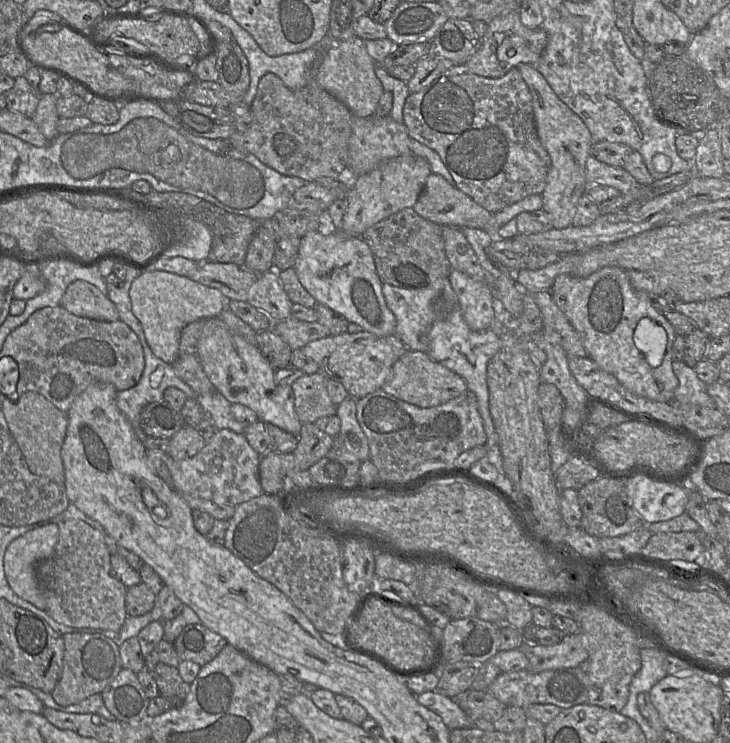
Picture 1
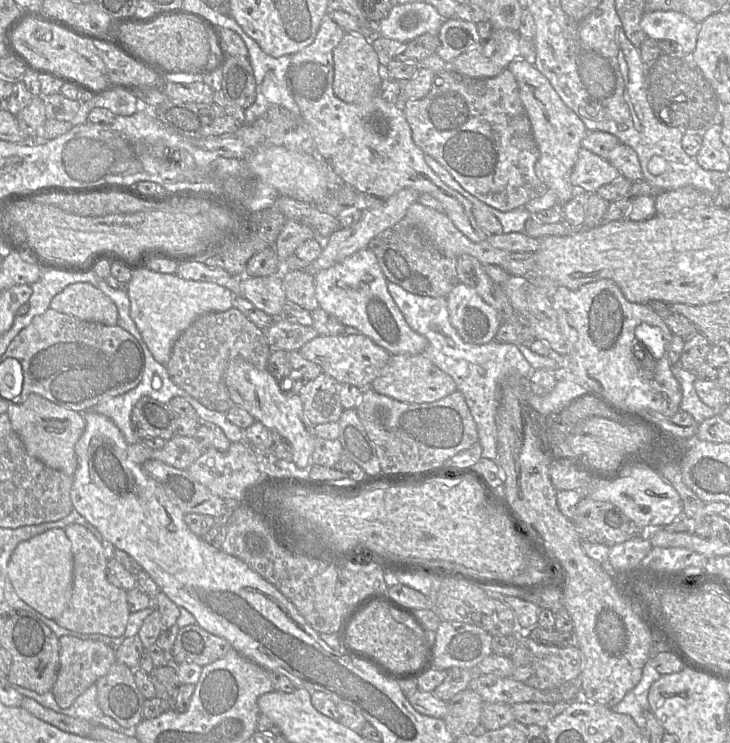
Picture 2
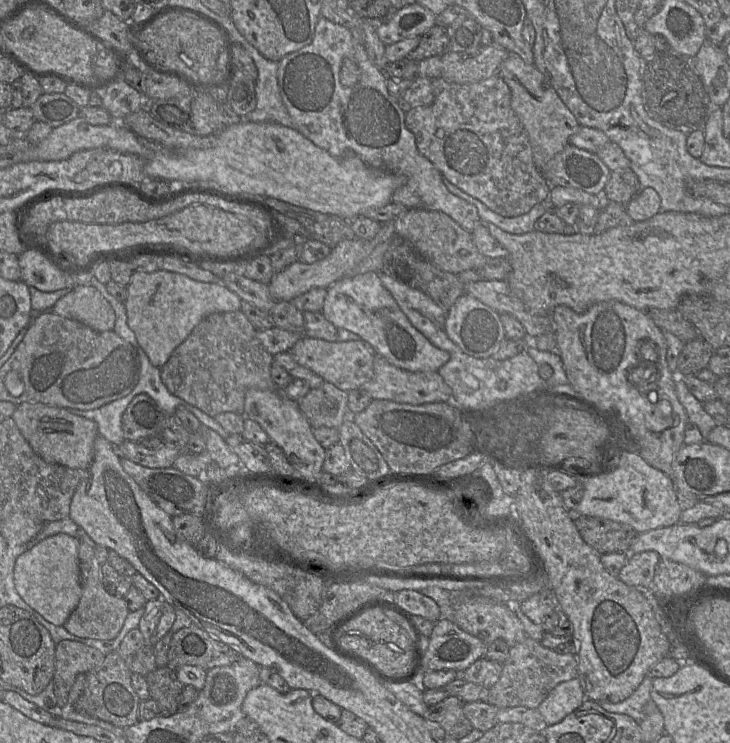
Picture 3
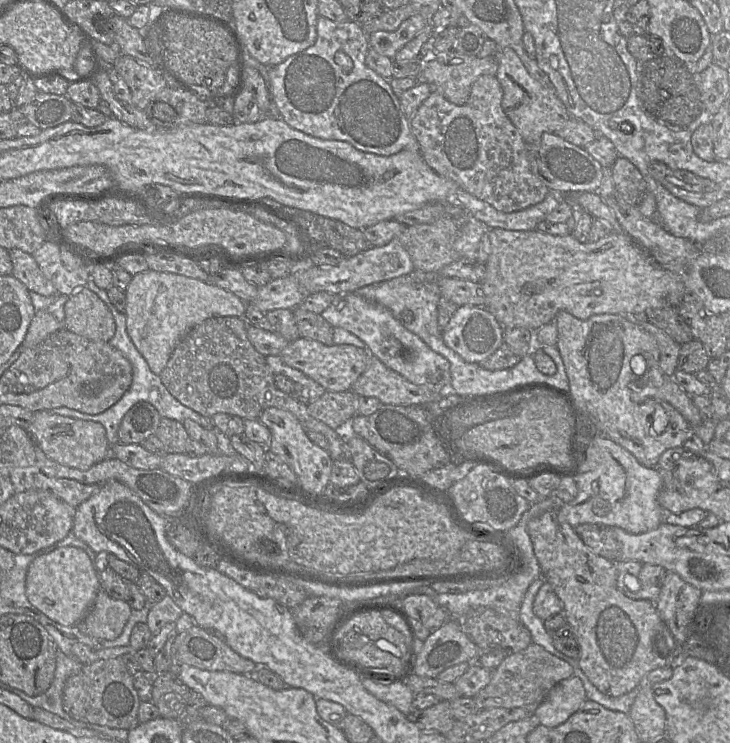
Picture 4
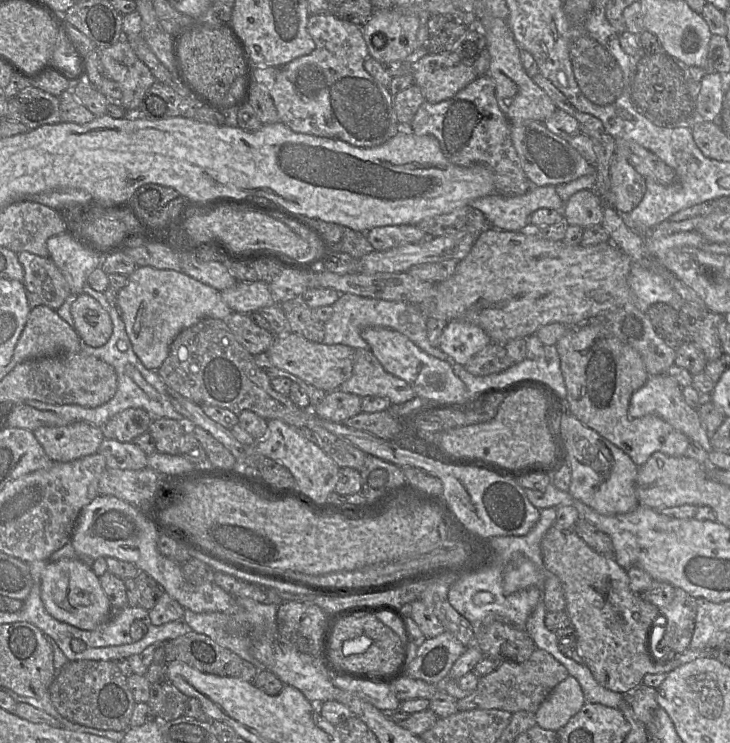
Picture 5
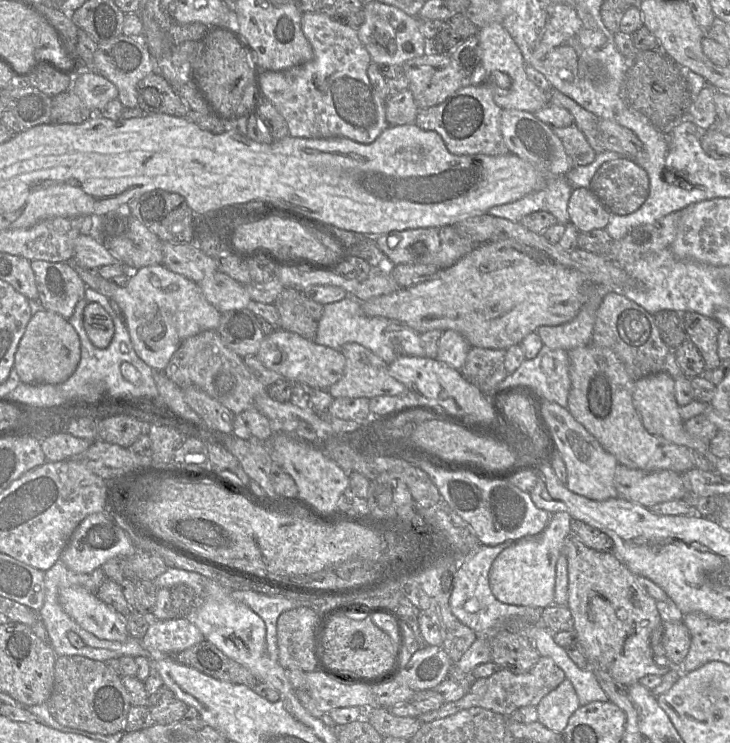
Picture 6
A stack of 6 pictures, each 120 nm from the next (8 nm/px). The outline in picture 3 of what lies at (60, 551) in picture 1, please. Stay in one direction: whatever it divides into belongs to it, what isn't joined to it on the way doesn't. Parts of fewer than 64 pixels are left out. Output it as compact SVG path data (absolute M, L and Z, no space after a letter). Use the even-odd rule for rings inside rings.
M79 541L79 568L81 575L81 597L77 607L71 613L63 627L71 634L82 638L112 640L120 632L130 612L127 602L122 597L109 594L101 577L101 564L96 558L95 549Z

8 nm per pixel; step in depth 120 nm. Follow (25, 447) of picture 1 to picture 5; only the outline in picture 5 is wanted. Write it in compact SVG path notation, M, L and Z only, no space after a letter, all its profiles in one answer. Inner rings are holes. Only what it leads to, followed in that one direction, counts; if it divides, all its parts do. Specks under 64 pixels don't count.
M84 421L60 427L40 427L34 436L53 462L70 462L98 452L105 439L99 427Z

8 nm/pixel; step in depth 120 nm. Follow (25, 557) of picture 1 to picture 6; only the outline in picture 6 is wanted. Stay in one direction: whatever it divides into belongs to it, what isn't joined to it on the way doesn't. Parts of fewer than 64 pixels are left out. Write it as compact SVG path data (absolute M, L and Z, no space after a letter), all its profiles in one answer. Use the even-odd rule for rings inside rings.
M84 587L61 589L59 604L78 625L99 639L123 642L129 637L127 616L115 611Z

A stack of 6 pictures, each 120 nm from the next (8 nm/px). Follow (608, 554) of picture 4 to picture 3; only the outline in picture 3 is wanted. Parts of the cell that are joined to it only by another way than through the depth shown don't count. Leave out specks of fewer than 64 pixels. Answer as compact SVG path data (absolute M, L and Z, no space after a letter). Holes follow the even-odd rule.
M573 515L573 522L586 544L598 553L628 553L639 533L631 526L613 520Z

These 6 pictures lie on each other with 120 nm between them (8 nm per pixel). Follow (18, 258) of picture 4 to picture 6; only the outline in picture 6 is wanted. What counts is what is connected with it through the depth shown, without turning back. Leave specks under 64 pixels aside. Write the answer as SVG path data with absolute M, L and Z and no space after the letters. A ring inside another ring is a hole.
M31 261L38 302L48 311L69 319L77 302L85 297L86 285L71 262Z

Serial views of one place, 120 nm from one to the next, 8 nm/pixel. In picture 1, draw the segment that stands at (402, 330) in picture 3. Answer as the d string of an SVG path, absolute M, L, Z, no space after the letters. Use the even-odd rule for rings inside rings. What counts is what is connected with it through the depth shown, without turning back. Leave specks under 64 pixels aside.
M339 229L329 235L323 235L318 230L308 232L300 238L293 268L300 283L319 304L328 306L349 322L379 337L394 334L395 315L383 296L373 254L361 237L347 236Z

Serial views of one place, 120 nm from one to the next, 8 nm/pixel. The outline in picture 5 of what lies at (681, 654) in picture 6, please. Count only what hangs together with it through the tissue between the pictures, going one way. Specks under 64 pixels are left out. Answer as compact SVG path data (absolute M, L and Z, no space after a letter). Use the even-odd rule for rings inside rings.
M681 588L675 589L671 604L660 610L665 623L657 623L650 630L648 648L656 661L664 661L670 651L683 654L690 646L697 614L696 598Z

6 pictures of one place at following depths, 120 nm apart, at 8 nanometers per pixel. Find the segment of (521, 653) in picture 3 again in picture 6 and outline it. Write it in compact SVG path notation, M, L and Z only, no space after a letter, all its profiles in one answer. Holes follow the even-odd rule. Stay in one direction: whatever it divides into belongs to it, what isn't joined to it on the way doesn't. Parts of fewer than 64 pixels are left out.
M541 656L535 666L527 673L516 674L512 671L500 668L494 674L486 678L473 680L467 693L459 700L448 702L439 709L421 713L418 719L422 723L453 715L461 710L471 707L482 707L505 717L511 716L515 710L523 706L537 706L541 699L557 688L566 678L564 671L548 656Z

